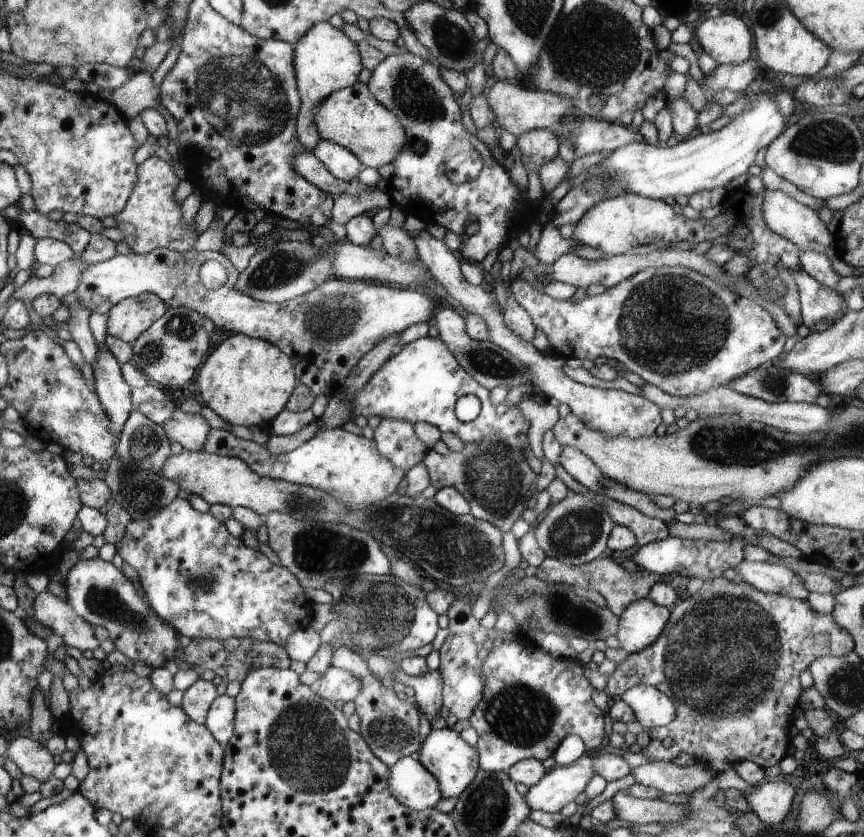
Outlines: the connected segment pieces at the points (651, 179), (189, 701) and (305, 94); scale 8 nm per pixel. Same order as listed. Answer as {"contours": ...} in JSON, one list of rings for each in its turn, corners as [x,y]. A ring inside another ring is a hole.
{"contours":[[[[755,92],[748,97],[754,104],[752,110],[746,110],[743,114],[734,116],[731,124],[717,131],[710,131],[706,134],[696,133],[688,138],[681,138],[674,148],[660,148],[648,143],[632,143],[612,151],[610,156],[601,161],[602,165],[626,190],[628,193],[645,196],[646,198],[662,199],[666,196],[682,194],[689,197],[700,191],[711,191],[716,187],[724,187],[737,176],[742,176],[748,172],[748,168],[754,164],[754,158],[762,147],[767,147],[773,140],[782,134],[786,121],[790,118],[780,114],[777,107],[774,93]]],[[[198,678],[184,691],[181,705],[194,722],[204,724],[208,720],[209,708],[218,696],[216,682]]],[[[328,21],[312,26],[294,48],[293,65],[302,104],[297,122],[297,138],[305,146],[305,150],[311,151],[321,139],[318,126],[313,122],[313,111],[330,94],[357,84],[358,74],[362,72],[361,54],[358,54],[359,48],[356,48],[356,44]]]]}

